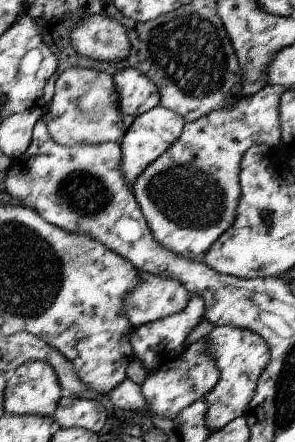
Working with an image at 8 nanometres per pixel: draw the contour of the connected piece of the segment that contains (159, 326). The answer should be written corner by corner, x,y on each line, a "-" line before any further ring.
191,296
186,308
181,313
170,315
169,317
155,320
137,328
136,335
132,339
133,353
137,354
137,359
150,374
164,372
175,366
182,358
188,344
188,335
198,324
201,317
201,301
197,296

